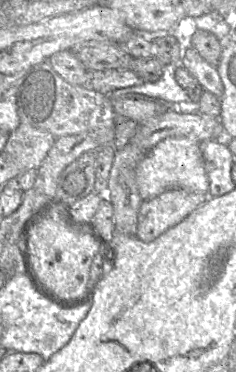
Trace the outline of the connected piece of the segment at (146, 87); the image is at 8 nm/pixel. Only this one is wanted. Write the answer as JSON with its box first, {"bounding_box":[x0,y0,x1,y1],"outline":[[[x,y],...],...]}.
{"bounding_box":[109,63,192,103],"outline":[[[179,63],[164,65],[162,76],[155,82],[144,81],[140,85],[116,89],[109,94],[112,98],[117,99],[121,99],[127,94],[141,94],[167,103],[192,103],[186,91],[175,79],[175,70],[178,65]]]}

